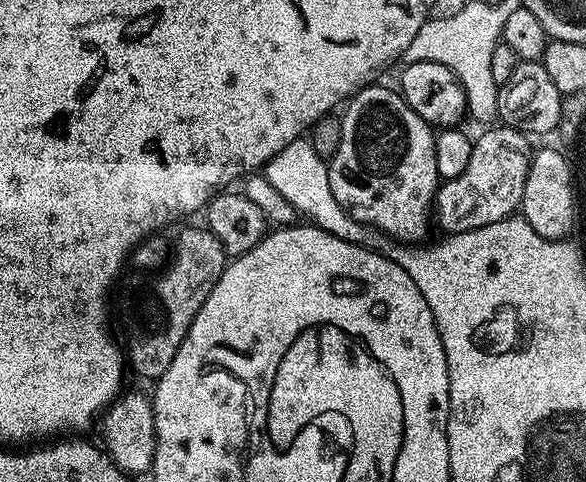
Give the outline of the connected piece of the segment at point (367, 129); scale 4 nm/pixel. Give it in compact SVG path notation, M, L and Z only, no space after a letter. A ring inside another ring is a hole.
M373 83L366 88L361 89L347 102L344 115L341 120L341 142L338 144L337 153L333 155L331 161L327 162L329 171L330 190L334 197L338 199L349 214L356 221L363 225L369 225L380 229L386 236L391 237L397 243L420 243L425 240L424 236L428 233L428 224L431 226L434 221L434 202L436 200L436 191L440 188L442 178L438 175L438 159L434 159L434 143L436 142L436 133L431 125L428 125L414 110L407 105L401 94L395 88L387 89L381 83Z

